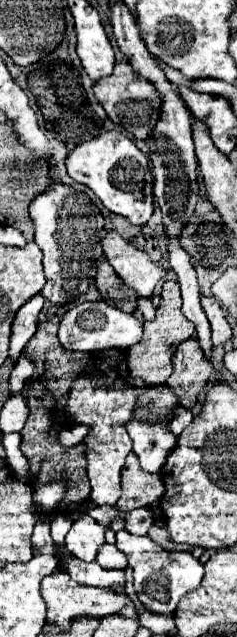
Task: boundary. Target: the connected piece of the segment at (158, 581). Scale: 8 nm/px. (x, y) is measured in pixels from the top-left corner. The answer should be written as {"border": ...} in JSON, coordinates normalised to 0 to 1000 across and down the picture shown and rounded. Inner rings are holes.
{"border":[[[536,834],[494,837],[494,862],[536,871],[544,890],[561,893],[561,925],[603,953],[637,962],[730,969],[747,947],[772,934],[840,925],[857,912],[857,887],[797,868],[713,868],[654,856],[629,843],[553,840]]]}

